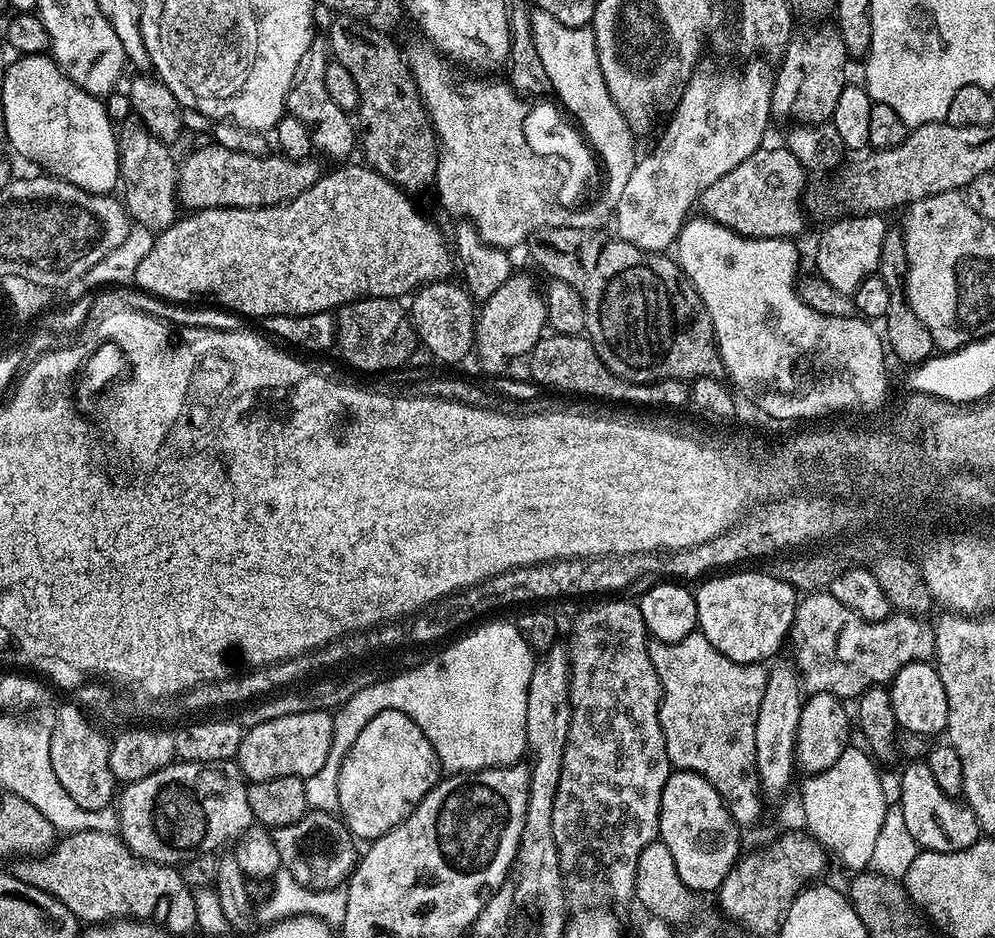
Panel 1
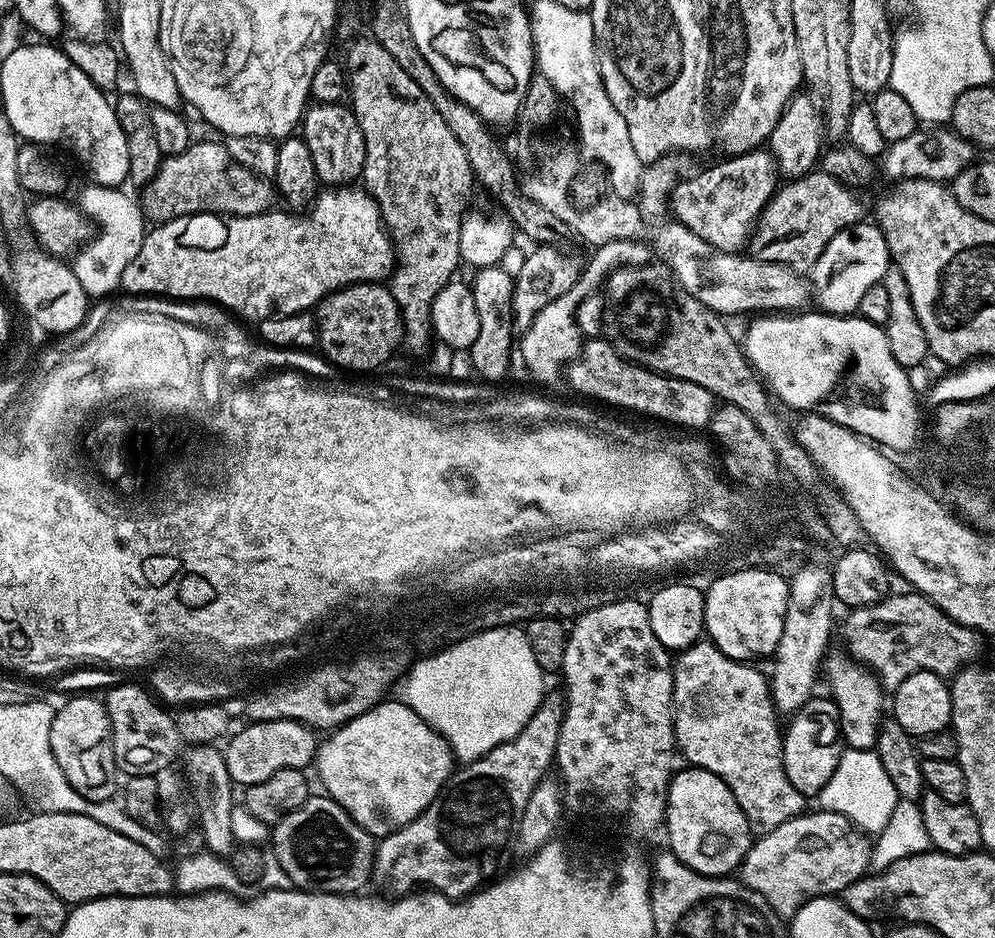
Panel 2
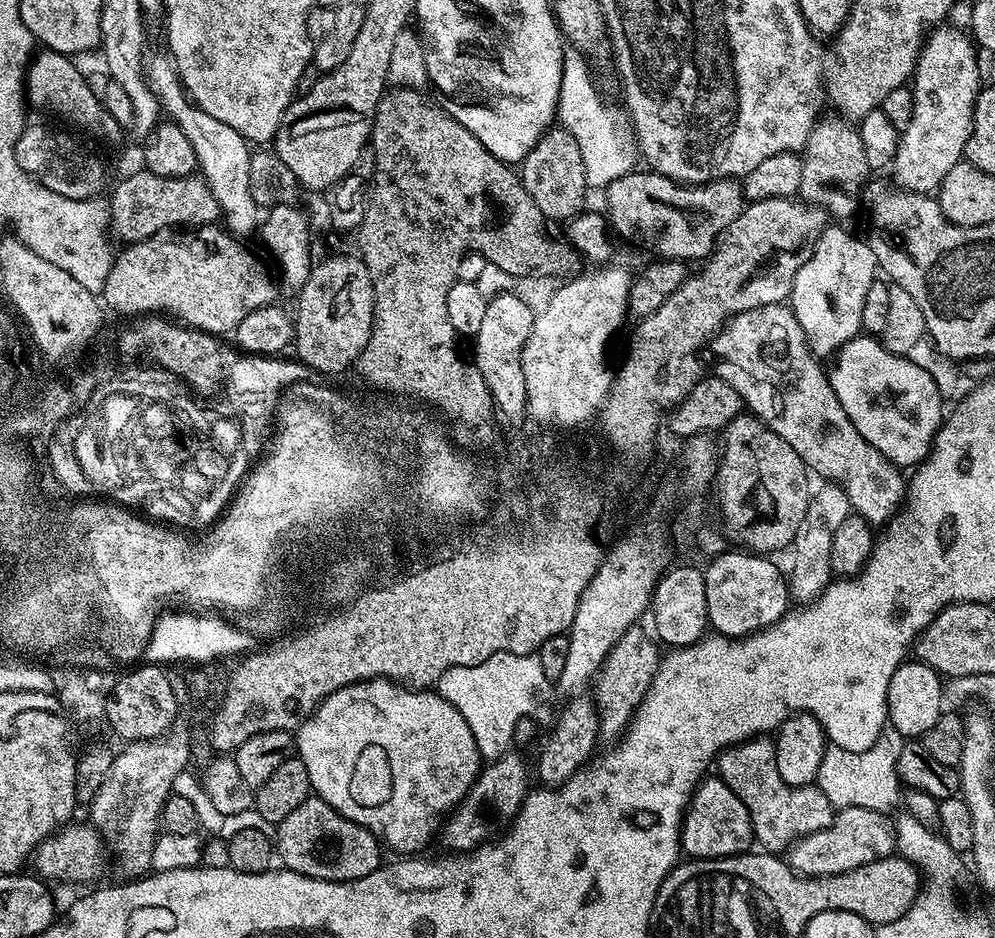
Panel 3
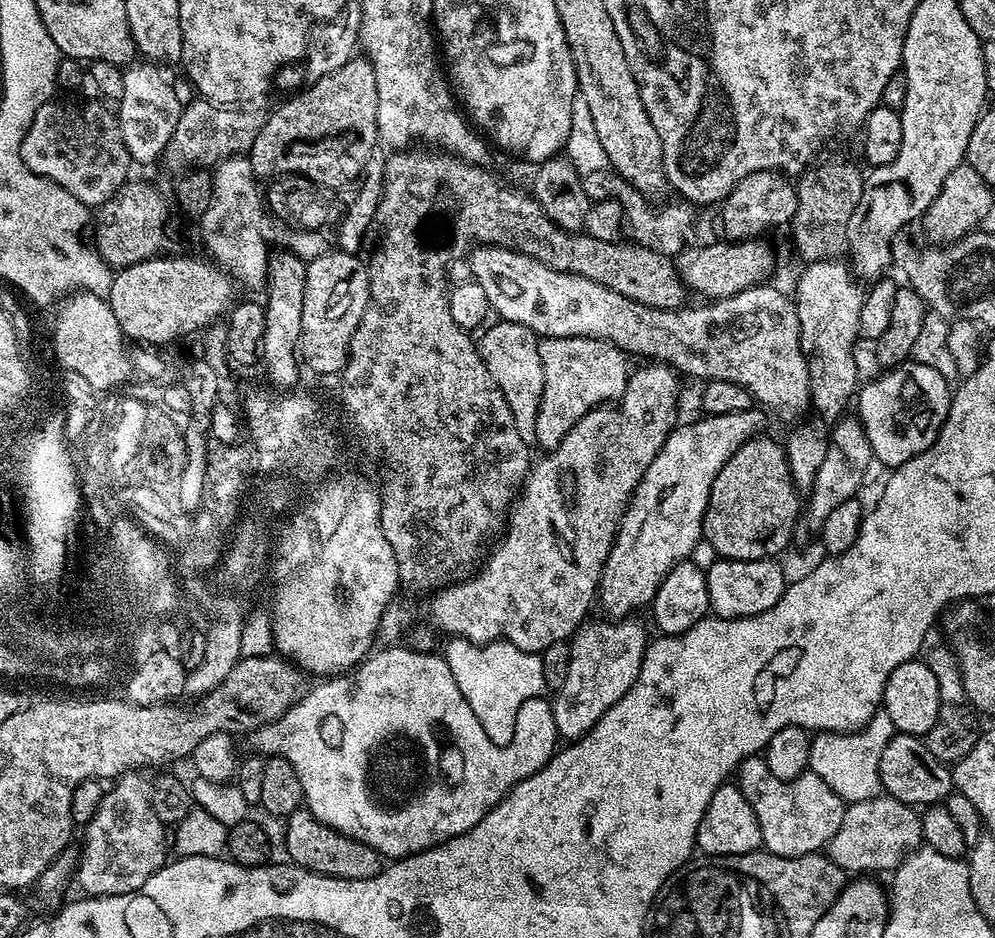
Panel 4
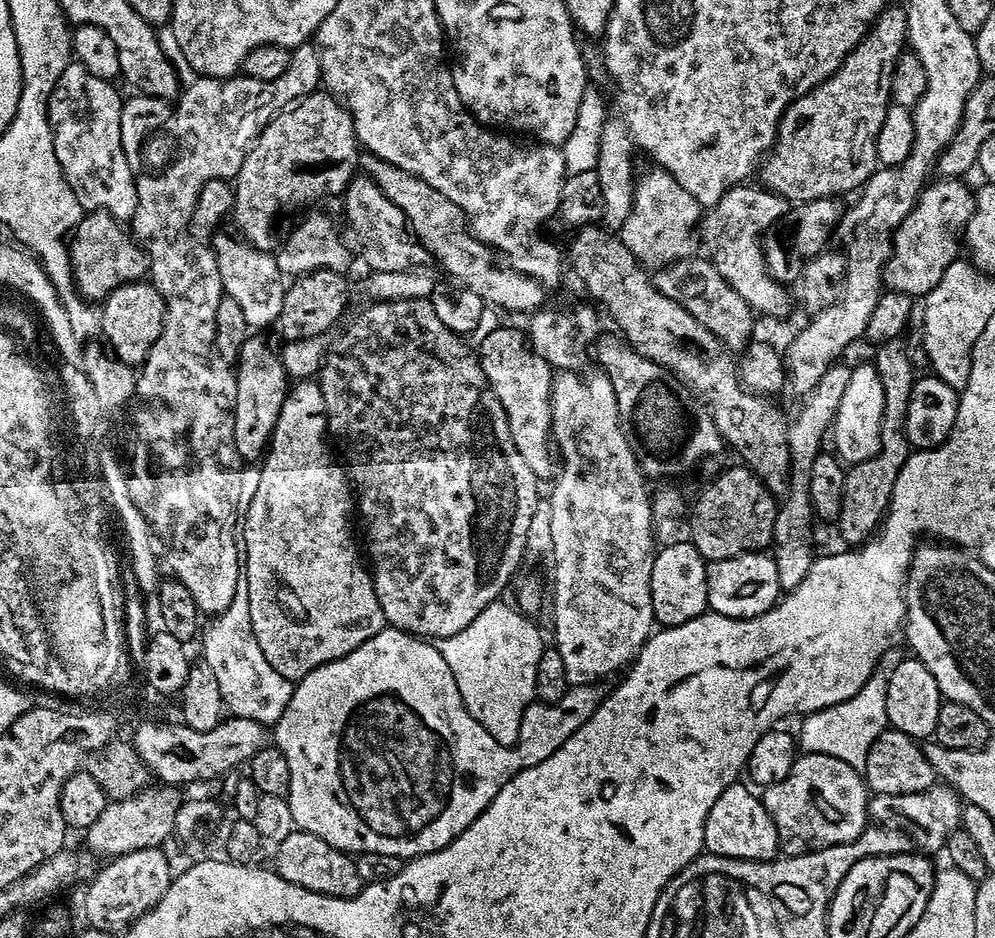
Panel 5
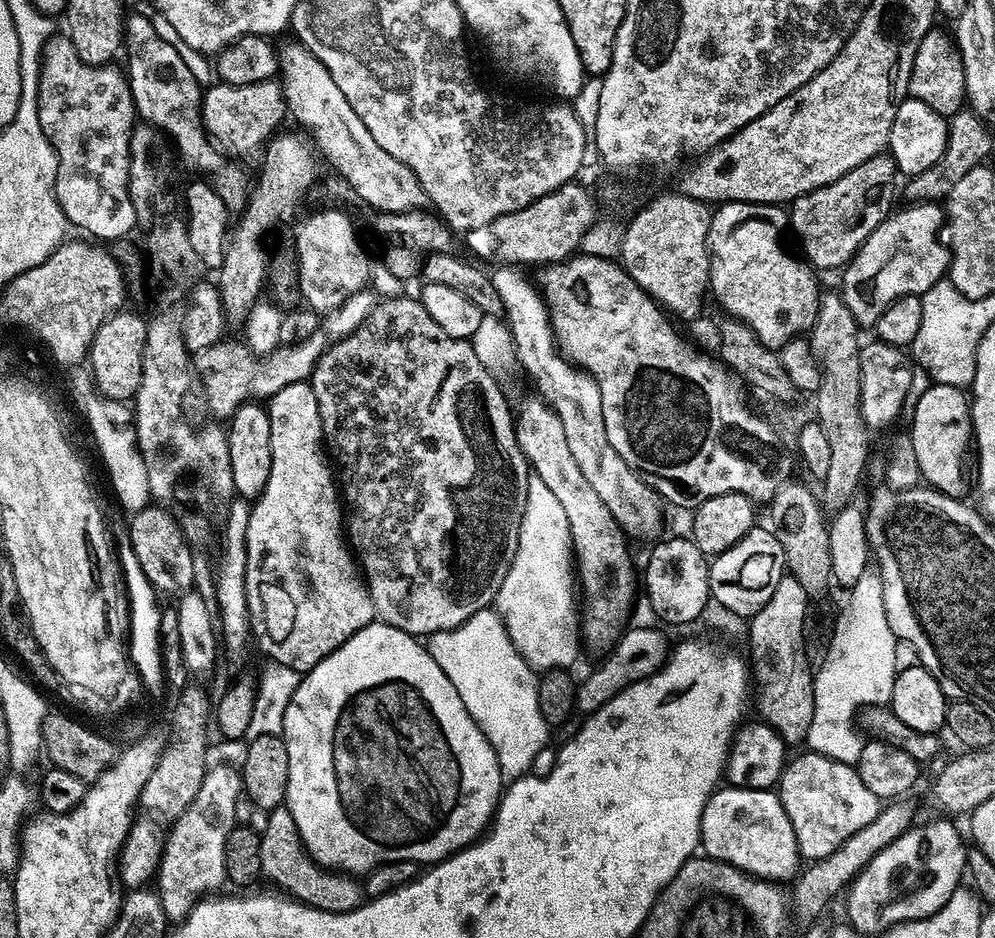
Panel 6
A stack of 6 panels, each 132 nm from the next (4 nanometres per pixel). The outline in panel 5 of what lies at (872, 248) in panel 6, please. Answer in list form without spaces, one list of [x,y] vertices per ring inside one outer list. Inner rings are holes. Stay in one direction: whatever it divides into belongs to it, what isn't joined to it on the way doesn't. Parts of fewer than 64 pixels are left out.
[[[940,178],[937,181],[937,184],[932,182],[925,187],[917,198],[916,205],[910,210],[910,214],[896,228],[896,233],[892,236],[892,257],[884,268],[884,284],[891,291],[904,292],[913,298],[923,298],[930,290],[934,290],[942,274],[946,274],[946,266],[950,266],[950,262],[954,262],[961,255],[962,237],[965,235],[976,205],[973,189],[971,187],[968,189],[963,179]]]

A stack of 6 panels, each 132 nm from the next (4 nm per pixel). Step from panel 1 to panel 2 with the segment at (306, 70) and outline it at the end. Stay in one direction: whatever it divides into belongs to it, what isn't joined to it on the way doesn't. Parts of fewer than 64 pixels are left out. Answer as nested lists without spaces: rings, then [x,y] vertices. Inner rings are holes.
[[[309,103],[304,110],[302,135],[314,158],[317,181],[324,186],[348,186],[361,179],[366,146],[358,118],[351,107],[339,104]]]

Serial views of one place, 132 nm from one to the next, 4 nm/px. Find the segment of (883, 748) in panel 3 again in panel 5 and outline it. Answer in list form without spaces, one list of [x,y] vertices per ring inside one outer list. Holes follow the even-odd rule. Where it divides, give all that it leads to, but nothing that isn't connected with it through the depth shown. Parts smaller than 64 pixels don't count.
[[[877,670],[871,678],[854,694],[854,698],[846,698],[846,702],[838,702],[829,708],[807,713],[800,724],[798,732],[798,748],[801,753],[830,754],[830,758],[842,758],[850,766],[862,770],[866,766],[866,754],[870,754],[870,746],[874,746],[874,738],[882,734],[888,727],[886,714],[886,686],[888,672]]]

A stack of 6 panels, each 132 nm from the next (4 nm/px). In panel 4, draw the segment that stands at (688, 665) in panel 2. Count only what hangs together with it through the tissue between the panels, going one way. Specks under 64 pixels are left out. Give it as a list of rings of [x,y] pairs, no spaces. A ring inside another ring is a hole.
[[[757,754],[736,767],[734,783],[746,802],[750,802],[754,818],[758,818],[763,847],[774,856],[805,856],[827,849],[842,824],[846,801],[811,770],[793,780],[779,780],[770,774],[763,755]]]

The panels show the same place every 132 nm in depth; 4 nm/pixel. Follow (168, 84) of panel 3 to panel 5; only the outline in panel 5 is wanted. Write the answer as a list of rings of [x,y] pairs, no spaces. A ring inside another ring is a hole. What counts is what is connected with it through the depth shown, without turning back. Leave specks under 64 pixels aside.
[[[220,234],[214,240],[218,274],[222,274],[224,295],[238,302],[249,329],[264,330],[260,328],[268,328],[271,324],[273,327],[282,314],[282,302],[288,289],[286,276],[276,264],[276,257],[272,252],[259,252],[243,239],[232,236]]]

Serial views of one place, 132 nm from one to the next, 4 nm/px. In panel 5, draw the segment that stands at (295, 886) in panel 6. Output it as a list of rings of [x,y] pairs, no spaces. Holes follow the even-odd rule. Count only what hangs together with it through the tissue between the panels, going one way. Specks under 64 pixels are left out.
[[[295,828],[284,840],[276,844],[275,850],[273,871],[286,881],[302,886],[312,893],[332,897],[354,897],[363,888],[364,883],[358,872],[356,860],[349,853],[331,847],[308,831]]]

